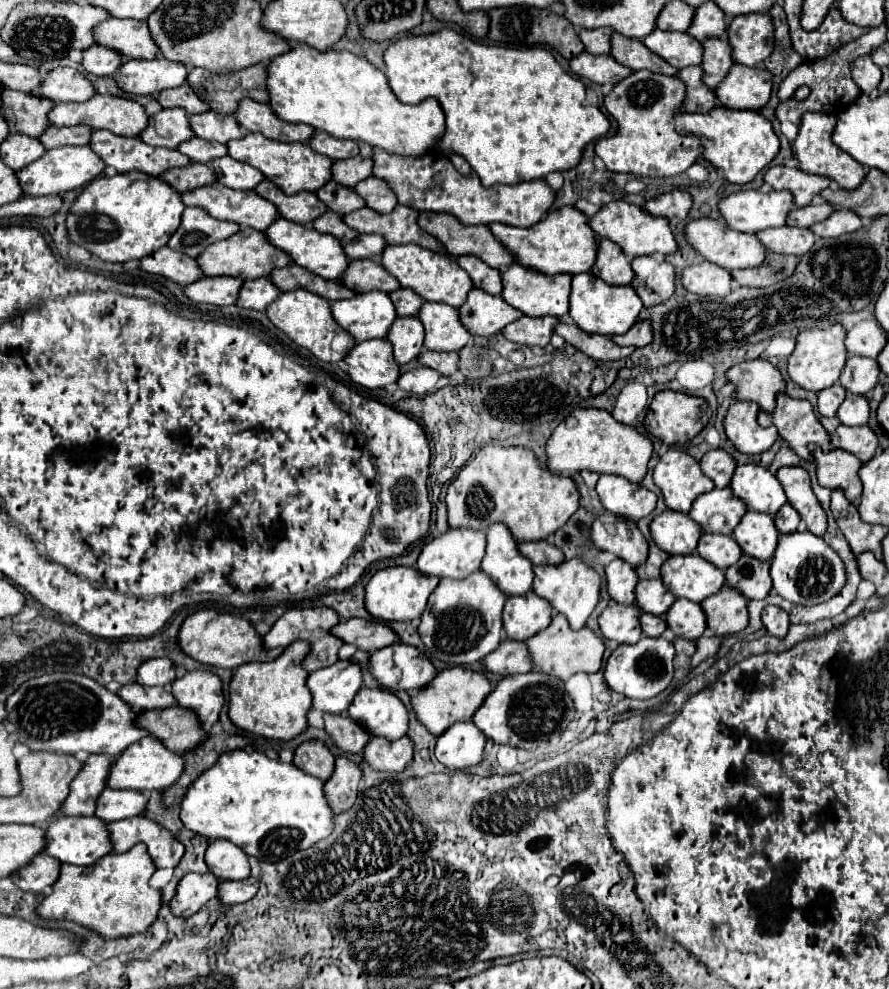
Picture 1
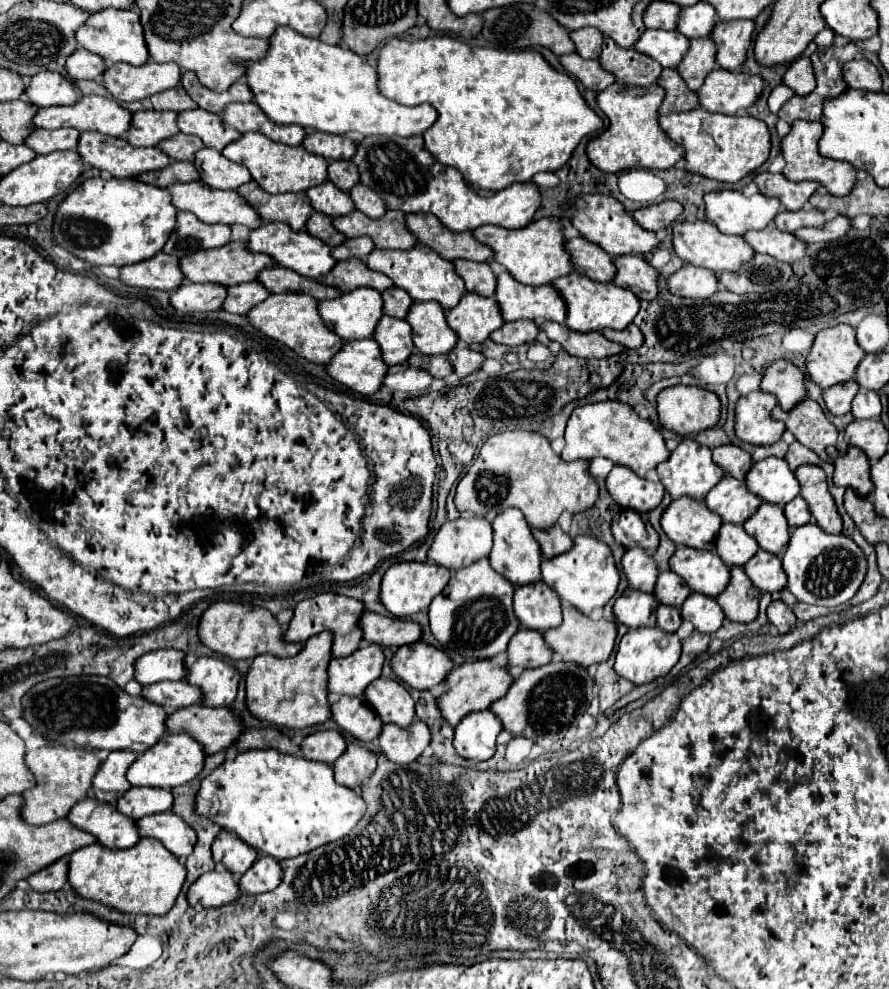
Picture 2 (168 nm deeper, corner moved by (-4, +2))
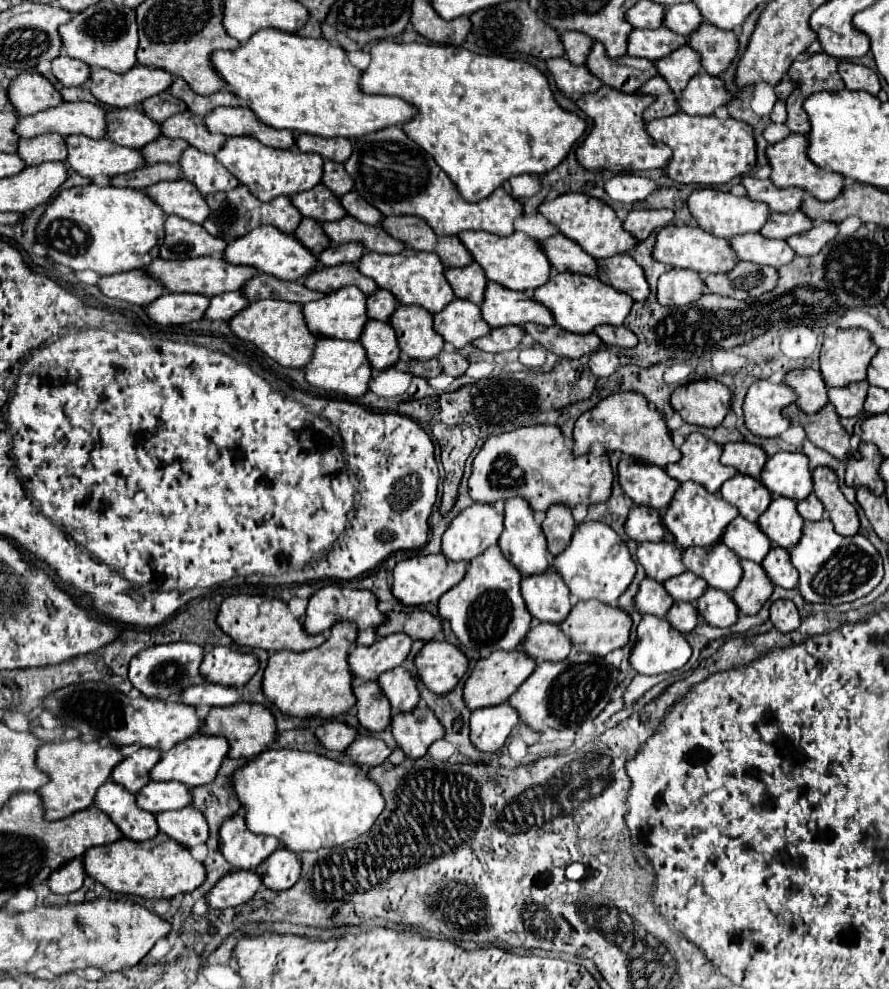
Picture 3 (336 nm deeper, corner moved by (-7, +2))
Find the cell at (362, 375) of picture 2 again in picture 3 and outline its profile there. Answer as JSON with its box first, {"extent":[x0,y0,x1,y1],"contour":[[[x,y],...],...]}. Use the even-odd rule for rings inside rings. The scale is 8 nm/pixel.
{"extent":[304,338,372,398],"contour":[[[318,338],[310,362],[304,366],[304,378],[310,386],[322,388],[326,392],[338,392],[352,398],[358,398],[368,392],[368,382],[372,378],[372,368],[366,358],[364,348],[358,342],[336,340],[336,338]]]}

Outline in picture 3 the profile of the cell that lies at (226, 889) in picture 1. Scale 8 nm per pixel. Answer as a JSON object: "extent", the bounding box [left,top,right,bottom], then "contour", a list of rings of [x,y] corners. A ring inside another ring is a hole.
{"extent":[256,848,302,890],"contour":[[[278,848],[272,856],[262,862],[256,872],[260,874],[262,882],[270,890],[286,890],[298,882],[300,872],[302,872],[302,862],[298,854],[286,848]]]}

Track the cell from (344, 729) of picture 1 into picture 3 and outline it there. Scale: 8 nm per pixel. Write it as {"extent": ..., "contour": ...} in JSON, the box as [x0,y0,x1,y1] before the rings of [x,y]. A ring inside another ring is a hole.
{"extent":[354,682,392,732],"contour":[[[358,682],[354,684],[356,702],[356,716],[364,728],[370,732],[382,732],[390,726],[392,710],[390,702],[386,702],[386,694],[378,690],[376,682]]]}

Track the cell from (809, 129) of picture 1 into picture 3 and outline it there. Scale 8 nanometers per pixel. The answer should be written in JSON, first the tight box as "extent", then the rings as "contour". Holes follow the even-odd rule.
{"extent":[766,134,844,202],"contour":[[[790,134],[784,140],[770,144],[766,148],[766,158],[772,168],[772,174],[770,174],[772,184],[780,186],[780,188],[790,188],[790,186],[802,188],[822,202],[834,200],[838,196],[838,192],[842,192],[842,188],[844,188],[844,184],[842,184],[844,178],[840,174],[834,174],[830,170],[822,170],[822,168],[814,166],[810,162],[810,158],[806,156],[806,146],[808,146],[808,138],[804,134]]]}

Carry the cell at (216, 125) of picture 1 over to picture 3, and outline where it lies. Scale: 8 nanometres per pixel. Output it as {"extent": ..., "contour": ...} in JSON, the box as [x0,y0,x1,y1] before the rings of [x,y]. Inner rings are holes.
{"extent":[160,110,226,154],"contour":[[[188,110],[170,116],[166,122],[160,124],[160,130],[162,130],[162,136],[182,138],[190,146],[194,146],[206,154],[216,154],[222,148],[222,144],[226,142],[226,136],[210,134],[204,126],[202,116],[194,116]]]}

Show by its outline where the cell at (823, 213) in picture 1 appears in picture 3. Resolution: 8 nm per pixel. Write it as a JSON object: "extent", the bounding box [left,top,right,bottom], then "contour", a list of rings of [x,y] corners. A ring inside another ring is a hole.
{"extent":[760,210,814,240],"contour":[[[800,210],[792,212],[792,214],[770,214],[770,218],[762,226],[760,234],[764,238],[786,240],[794,234],[802,234],[802,232],[810,230],[810,226],[814,226],[814,222],[806,214],[802,214]]]}

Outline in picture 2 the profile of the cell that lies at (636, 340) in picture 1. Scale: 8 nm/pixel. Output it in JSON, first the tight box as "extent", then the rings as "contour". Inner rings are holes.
{"extent":[603,324,643,348],"contour":[[[635,324],[627,326],[625,330],[603,330],[603,336],[627,348],[639,348],[643,344],[643,332]]]}

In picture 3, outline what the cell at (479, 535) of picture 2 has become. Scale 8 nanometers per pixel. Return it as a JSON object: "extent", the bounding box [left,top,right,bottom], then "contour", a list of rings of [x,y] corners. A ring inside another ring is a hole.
{"extent":[442,504,502,560],"contour":[[[472,504],[460,512],[442,538],[442,554],[448,560],[472,560],[488,546],[496,544],[502,534],[502,514],[490,504]]]}

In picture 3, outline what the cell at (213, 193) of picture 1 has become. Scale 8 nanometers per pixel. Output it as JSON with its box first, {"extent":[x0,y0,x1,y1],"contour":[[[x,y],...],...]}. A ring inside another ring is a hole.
{"extent":[144,178,210,224],"contour":[[[184,178],[172,182],[158,182],[154,186],[148,186],[144,192],[162,208],[166,216],[176,214],[190,222],[202,224],[210,214],[204,196],[196,190],[194,184]]]}

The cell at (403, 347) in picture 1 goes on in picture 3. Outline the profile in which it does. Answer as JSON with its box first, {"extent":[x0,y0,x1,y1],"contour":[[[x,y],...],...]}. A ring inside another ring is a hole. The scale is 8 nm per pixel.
{"extent":[358,320,400,370],"contour":[[[368,320],[362,330],[362,338],[358,342],[366,350],[366,358],[374,370],[390,368],[400,358],[396,332],[388,322]]]}

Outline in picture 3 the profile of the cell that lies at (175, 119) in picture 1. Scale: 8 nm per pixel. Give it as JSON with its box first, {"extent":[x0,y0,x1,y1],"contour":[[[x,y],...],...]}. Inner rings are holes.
{"extent":[106,108,160,148],"contour":[[[124,108],[110,112],[106,122],[106,138],[110,138],[118,146],[126,148],[144,148],[148,142],[156,140],[160,136],[160,124],[152,122],[144,112],[136,108]],[[112,120],[118,120],[118,124],[112,124]]]}

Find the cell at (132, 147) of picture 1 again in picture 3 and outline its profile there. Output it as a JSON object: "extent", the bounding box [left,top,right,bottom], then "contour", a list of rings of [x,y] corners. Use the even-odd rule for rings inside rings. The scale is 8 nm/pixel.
{"extent":[66,136,144,178],"contour":[[[68,136],[68,158],[66,164],[80,176],[112,178],[116,174],[126,174],[144,164],[140,150],[116,146],[108,138],[92,140],[84,136]]]}

